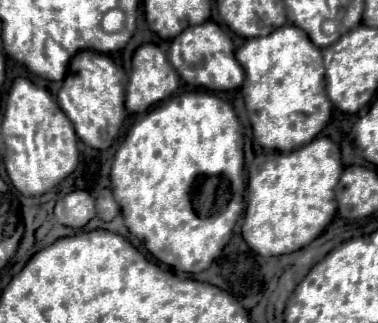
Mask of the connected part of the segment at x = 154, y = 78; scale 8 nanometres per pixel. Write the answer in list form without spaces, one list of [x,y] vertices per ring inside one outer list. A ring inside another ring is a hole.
[[[144,44],[134,52],[130,82],[126,88],[126,110],[146,112],[156,102],[172,96],[180,84],[178,72],[156,44]]]

